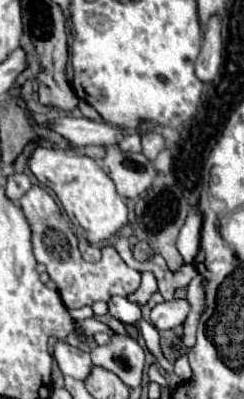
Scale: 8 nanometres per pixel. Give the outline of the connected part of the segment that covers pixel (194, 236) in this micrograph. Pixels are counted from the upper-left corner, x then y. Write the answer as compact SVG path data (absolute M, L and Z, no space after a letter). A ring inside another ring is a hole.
M190 211L188 213L188 219L178 235L178 251L182 253L184 257L184 263L192 263L198 249L200 249L200 229L202 229L202 221L200 217L196 215L196 211Z

